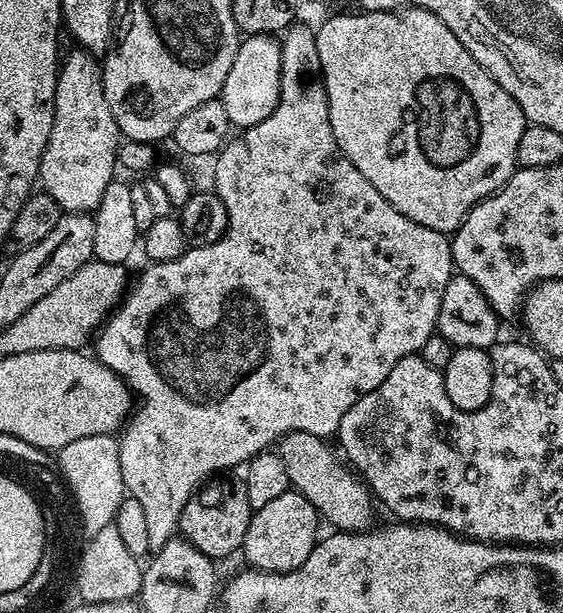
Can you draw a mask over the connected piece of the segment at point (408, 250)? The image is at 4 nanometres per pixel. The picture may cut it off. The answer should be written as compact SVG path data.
M298 20L287 26L280 38L282 44L280 100L276 104L272 116L268 116L268 120L260 120L260 124L245 127L241 132L235 133L216 155L218 163L214 166L214 186L212 186L212 190L213 193L218 195L218 199L224 204L228 214L228 228L224 232L224 236L220 240L216 240L216 244L190 246L176 260L155 262L147 265L147 270L135 282L133 279L132 285L127 289L122 301L118 303L114 313L102 323L96 335L96 343L98 342L96 357L98 361L103 362L112 372L119 374L136 395L137 401L138 398L142 401L139 406L137 403L136 413L127 421L121 431L118 438L118 447L120 448L120 476L126 485L126 494L131 498L140 500L140 505L144 508L146 544L151 551L159 550L161 546L168 544L170 538L175 537L178 530L178 521L184 512L184 504L188 504L188 500L197 492L198 487L203 485L215 472L230 472L233 471L230 470L233 466L239 465L238 467L241 467L250 459L255 458L261 450L271 449L283 435L288 433L306 432L321 436L337 435L340 420L344 420L344 412L348 412L348 408L352 408L352 404L356 404L356 400L360 400L368 392L380 388L380 384L384 384L384 376L388 376L388 372L392 372L392 368L396 368L399 360L406 358L410 354L418 354L424 340L428 340L428 336L432 336L437 331L440 300L444 300L444 288L448 288L450 279L455 273L454 257L450 251L451 239L432 228L424 228L424 224L416 224L416 220L408 220L408 216L404 216L396 208L392 208L392 204L388 204L388 200L384 200L384 196L380 196L380 192L376 192L376 188L372 188L372 184L368 184L368 180L360 172L360 168L356 168L356 164L352 164L352 160L348 160L348 156L344 156L340 144L336 144L336 136L332 136L332 124L328 116L328 96L326 95L324 75L320 68L320 55L316 53L315 27L313 25L309 26L308 23L302 21Z

